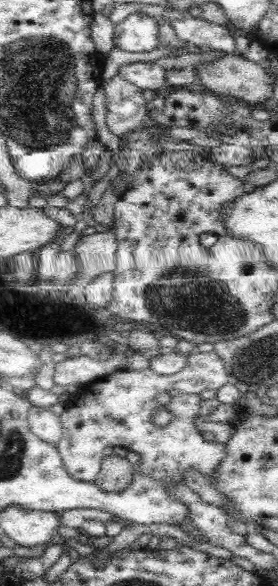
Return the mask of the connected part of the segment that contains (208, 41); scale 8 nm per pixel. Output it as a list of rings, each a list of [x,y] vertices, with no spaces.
[[[160,16],[156,20],[164,19],[168,21],[171,27],[175,30],[178,38],[184,42],[189,42],[190,46],[203,47],[208,45],[213,48],[218,48],[226,54],[232,54],[235,48],[234,36],[226,27],[212,22],[207,22],[202,18],[193,18],[186,16],[182,20],[178,18],[166,18]]]

